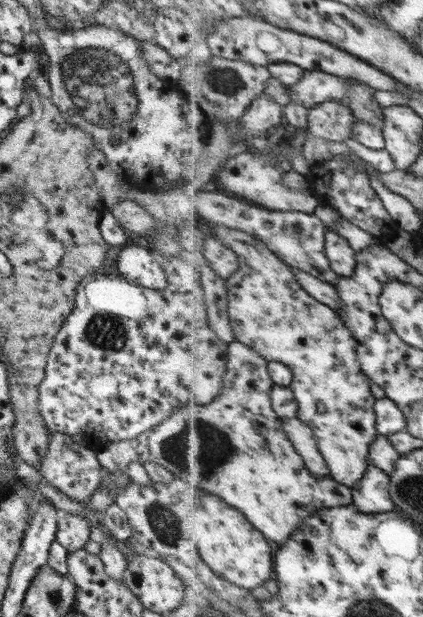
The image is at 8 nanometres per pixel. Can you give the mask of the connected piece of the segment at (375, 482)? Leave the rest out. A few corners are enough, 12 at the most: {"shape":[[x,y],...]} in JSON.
{"shape":[[370,464],[352,489],[368,514],[394,511],[391,475]]}

